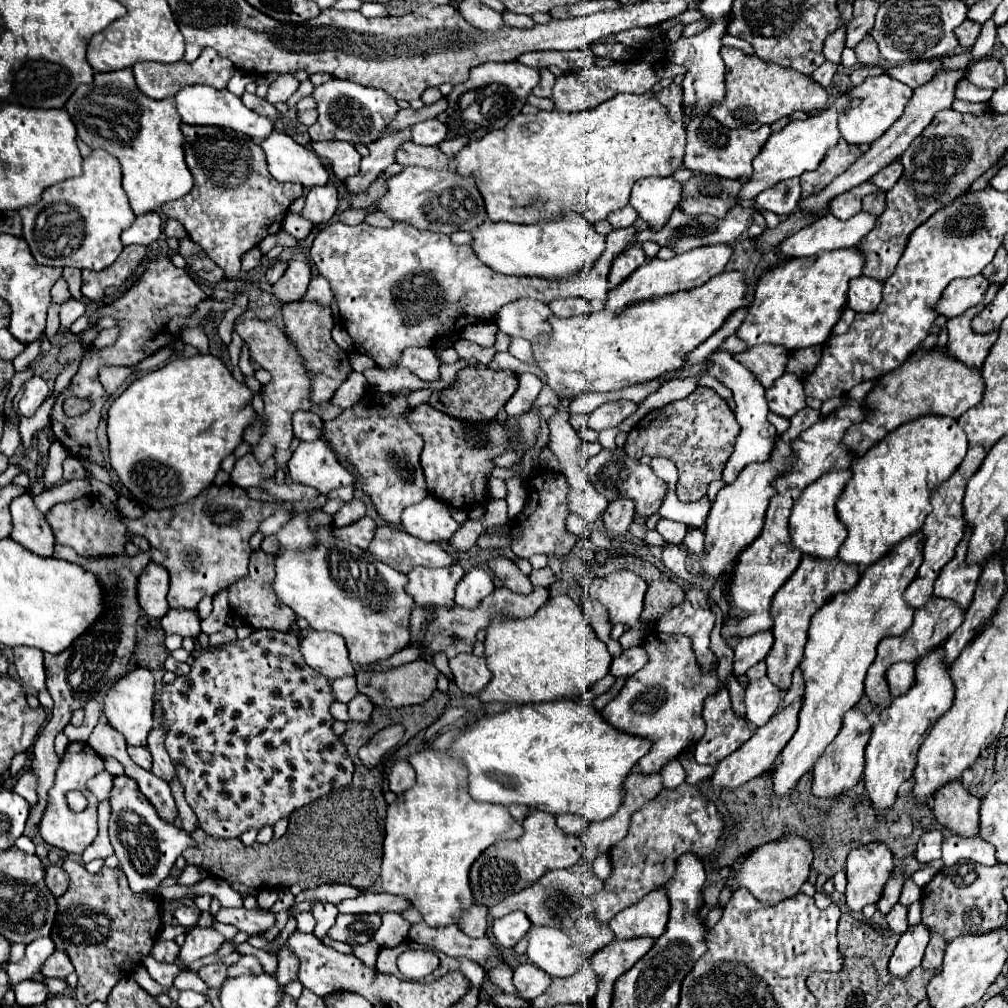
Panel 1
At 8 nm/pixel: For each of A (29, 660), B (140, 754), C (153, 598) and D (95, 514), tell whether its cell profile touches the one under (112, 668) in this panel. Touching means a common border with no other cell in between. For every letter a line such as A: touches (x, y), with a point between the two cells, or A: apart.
A: touches (44, 671)
B: apart
C: touches (137, 587)
D: touches (85, 555)

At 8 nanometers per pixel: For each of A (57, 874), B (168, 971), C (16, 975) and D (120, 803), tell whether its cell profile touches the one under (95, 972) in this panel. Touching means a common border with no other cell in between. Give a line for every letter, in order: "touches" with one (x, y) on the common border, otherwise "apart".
A: touches (69, 880)
B: touches (141, 955)
C: touches (53, 942)
D: touches (129, 885)

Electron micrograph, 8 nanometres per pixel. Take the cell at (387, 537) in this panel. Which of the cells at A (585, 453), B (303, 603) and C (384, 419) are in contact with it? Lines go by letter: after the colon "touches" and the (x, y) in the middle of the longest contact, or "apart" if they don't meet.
A: apart
B: touches (385, 563)
C: touches (392, 525)

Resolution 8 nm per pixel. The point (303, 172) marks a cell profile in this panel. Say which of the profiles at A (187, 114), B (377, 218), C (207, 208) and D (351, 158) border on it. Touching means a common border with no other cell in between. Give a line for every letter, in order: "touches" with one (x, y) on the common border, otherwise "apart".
A: touches (269, 133)
B: apart
C: touches (272, 174)
D: touches (319, 156)

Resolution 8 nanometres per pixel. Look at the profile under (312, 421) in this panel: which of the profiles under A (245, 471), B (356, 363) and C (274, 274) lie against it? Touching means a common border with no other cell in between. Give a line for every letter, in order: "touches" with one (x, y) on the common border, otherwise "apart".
A: apart
B: apart
C: apart

